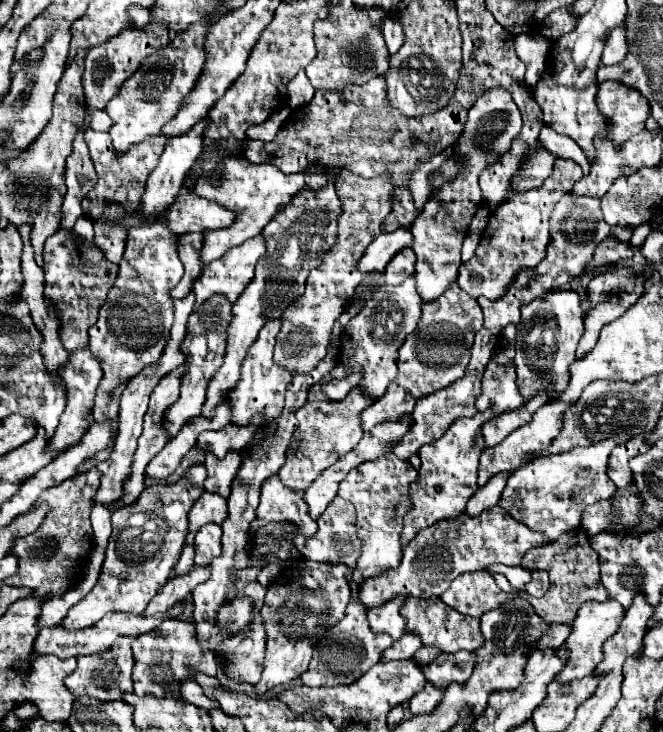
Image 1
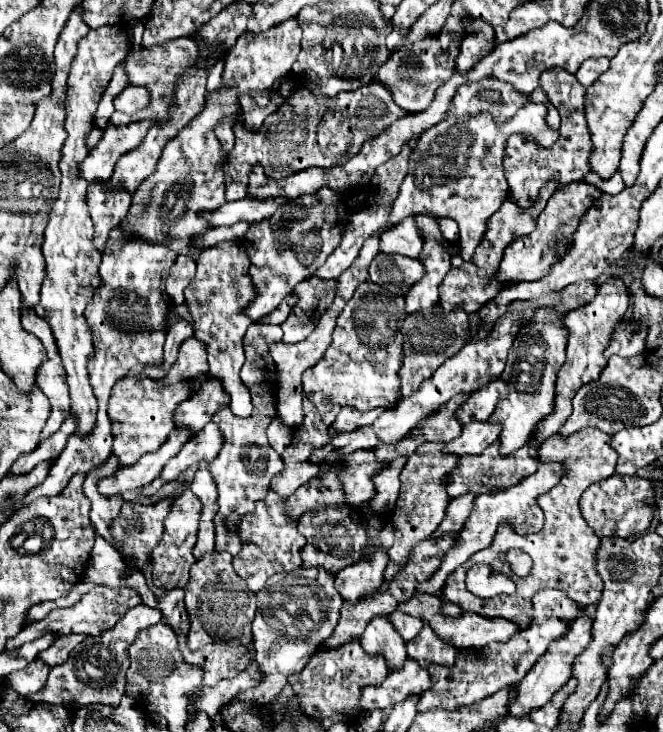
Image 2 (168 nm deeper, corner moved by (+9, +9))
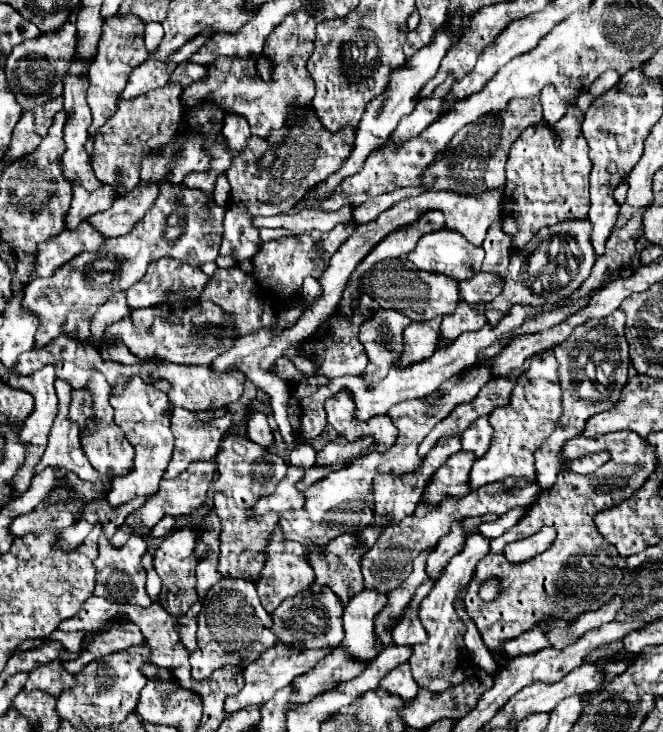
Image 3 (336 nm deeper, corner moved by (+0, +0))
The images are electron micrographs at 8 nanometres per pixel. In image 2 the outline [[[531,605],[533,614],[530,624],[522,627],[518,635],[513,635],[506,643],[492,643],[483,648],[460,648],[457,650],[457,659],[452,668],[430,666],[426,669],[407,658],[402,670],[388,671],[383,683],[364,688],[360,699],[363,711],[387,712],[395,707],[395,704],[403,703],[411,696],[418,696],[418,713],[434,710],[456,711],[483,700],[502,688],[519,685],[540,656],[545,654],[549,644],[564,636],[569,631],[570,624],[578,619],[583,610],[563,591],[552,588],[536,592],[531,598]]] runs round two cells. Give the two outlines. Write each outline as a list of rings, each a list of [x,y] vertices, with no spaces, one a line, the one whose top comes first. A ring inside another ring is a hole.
[[[552,588],[536,592],[531,598],[531,605],[533,614],[530,624],[522,627],[518,635],[513,635],[506,643],[492,643],[483,648],[460,648],[457,650],[454,667],[428,667],[426,670],[431,675],[432,688],[418,697],[417,712],[456,711],[483,700],[502,688],[519,685],[540,656],[545,654],[549,644],[564,636],[569,631],[570,624],[578,619],[583,610],[563,591]]]
[[[407,658],[402,670],[388,671],[383,683],[364,688],[360,705],[363,711],[387,712],[395,707],[395,704],[403,703],[411,696],[421,697],[430,688],[432,682],[429,671]]]

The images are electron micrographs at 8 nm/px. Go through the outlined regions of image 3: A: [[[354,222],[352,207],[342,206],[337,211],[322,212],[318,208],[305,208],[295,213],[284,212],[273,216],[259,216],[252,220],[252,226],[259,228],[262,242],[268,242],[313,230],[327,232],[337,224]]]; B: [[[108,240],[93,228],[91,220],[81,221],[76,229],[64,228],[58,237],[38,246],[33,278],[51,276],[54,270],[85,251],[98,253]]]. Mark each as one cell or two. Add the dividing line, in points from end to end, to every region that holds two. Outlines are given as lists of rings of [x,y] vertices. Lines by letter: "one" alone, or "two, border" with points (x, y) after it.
A: two, border (259, 228), (281, 227), (289, 233)
B: one

